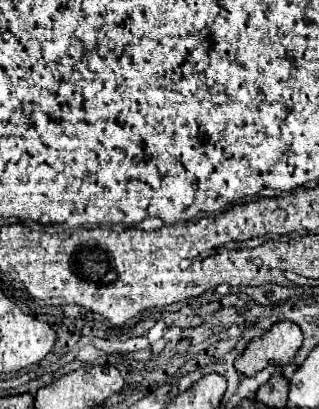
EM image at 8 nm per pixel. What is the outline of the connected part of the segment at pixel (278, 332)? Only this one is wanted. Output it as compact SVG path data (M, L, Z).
M288 320L276 322L260 338L250 340L246 350L236 358L234 366L244 376L254 376L268 364L290 364L296 350L302 346L302 330Z

